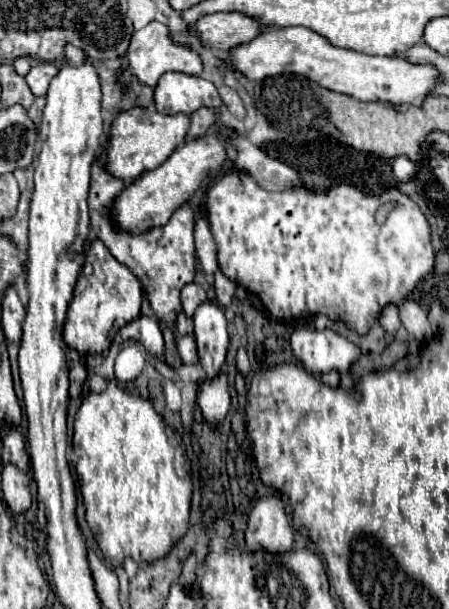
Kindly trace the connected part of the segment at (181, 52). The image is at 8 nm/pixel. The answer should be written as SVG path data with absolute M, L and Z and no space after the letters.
M150 21L146 27L136 31L134 37L132 37L120 83L124 83L124 81L144 81L150 87L156 87L158 79L166 71L180 71L180 73L188 73L188 75L200 75L202 73L202 57L196 51L192 51L190 47L172 41L170 31L168 31L166 25L162 25L158 21Z

